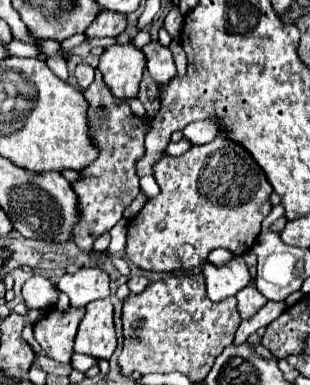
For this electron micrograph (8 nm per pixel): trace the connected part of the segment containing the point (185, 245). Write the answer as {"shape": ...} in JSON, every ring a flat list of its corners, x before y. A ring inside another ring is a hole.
{"shape":[[217,136,213,142,203,146,193,146,181,156,163,156,153,164,153,176,161,192,147,200,143,210,127,226,127,246,125,256,143,270,153,272,175,272,191,270,203,264,211,250,225,248,235,256,251,250,257,234,261,232,261,222,271,210,269,196,273,192,263,170,249,156,243,146]]}

